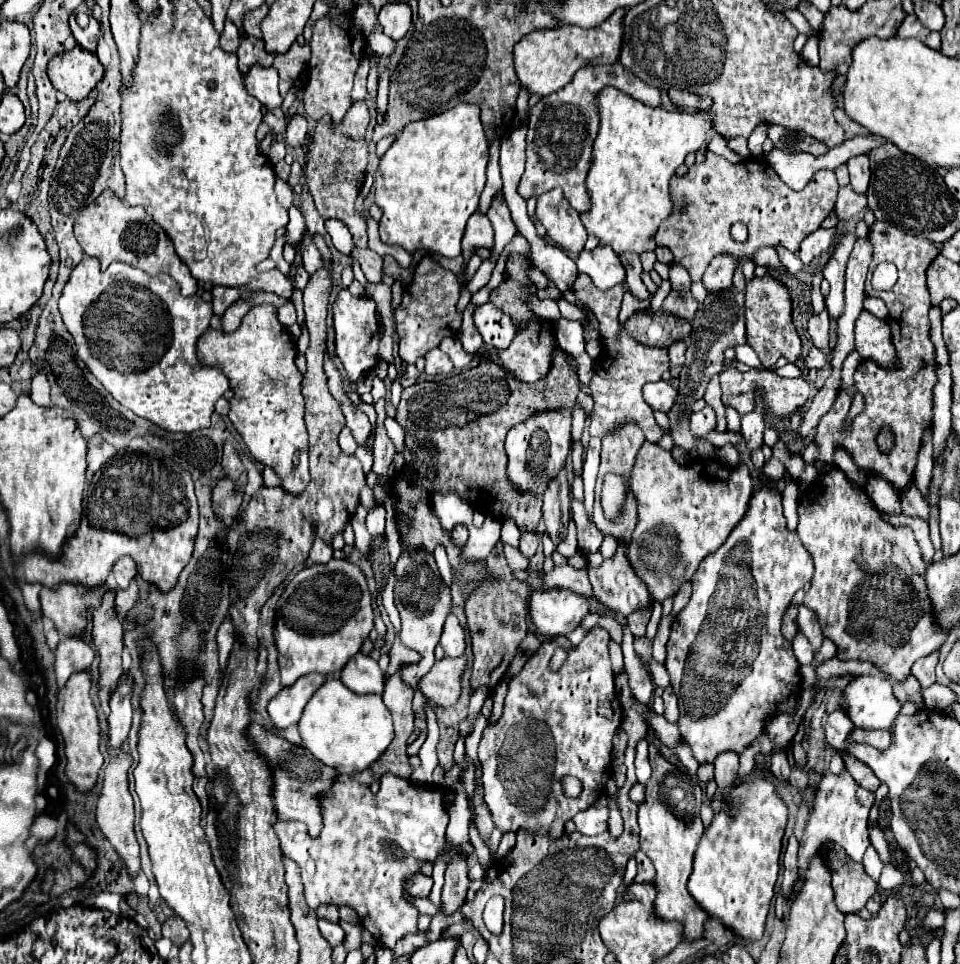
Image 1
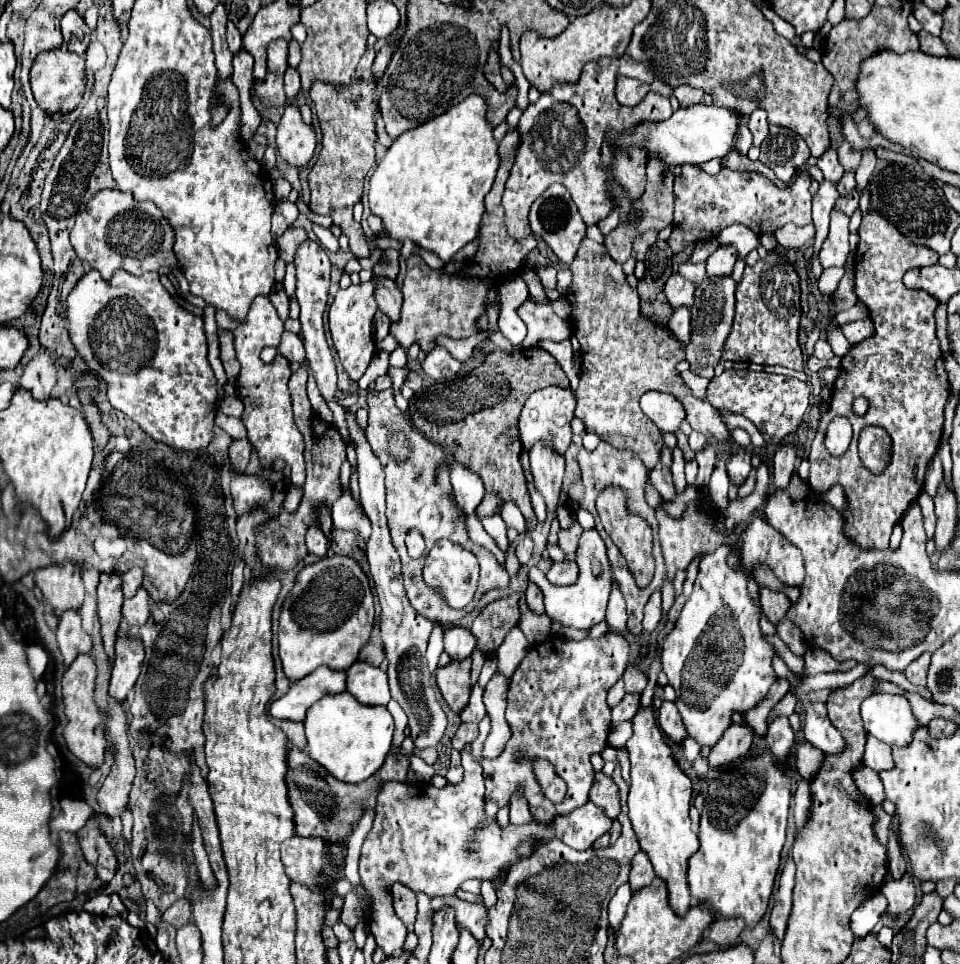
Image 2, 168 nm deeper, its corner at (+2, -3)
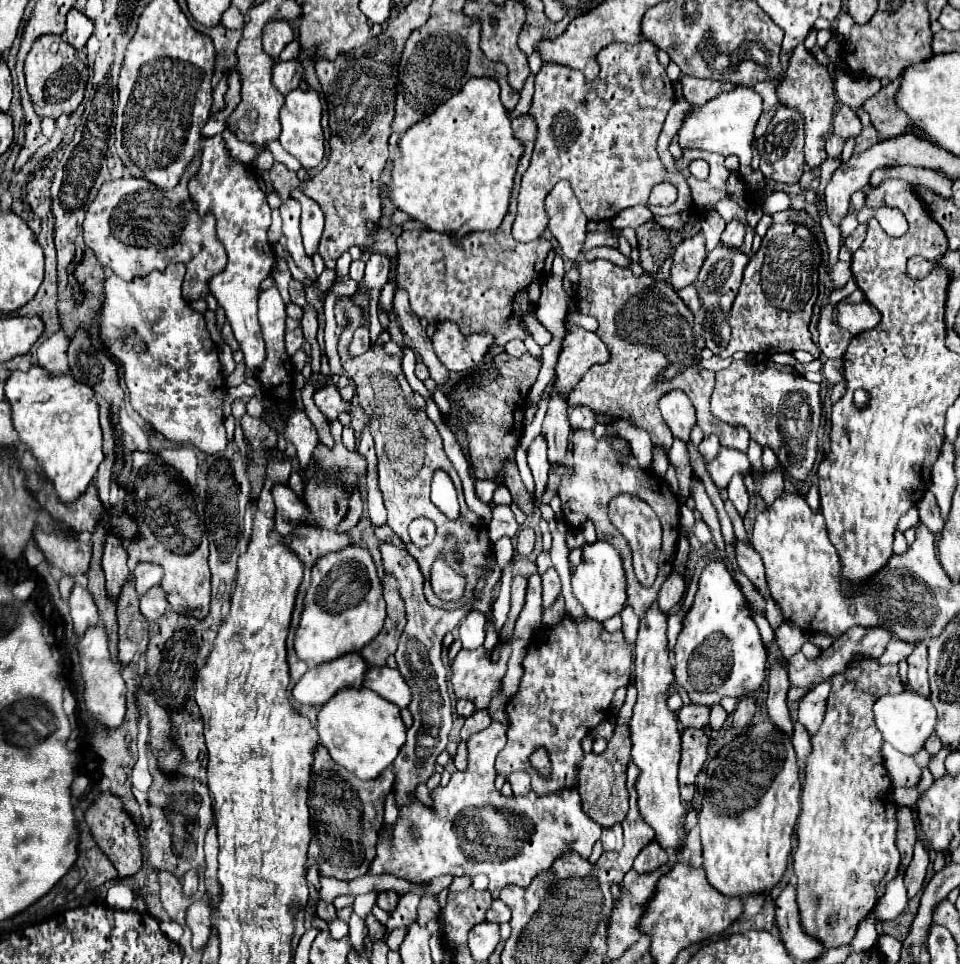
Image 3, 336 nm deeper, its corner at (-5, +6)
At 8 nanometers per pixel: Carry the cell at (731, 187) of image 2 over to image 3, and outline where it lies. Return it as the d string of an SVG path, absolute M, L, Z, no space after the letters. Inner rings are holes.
M685 148L683 156L677 162L677 170L683 170L691 160L703 158L709 162L709 176L705 180L697 180L693 176L689 176L689 186L691 186L691 196L693 196L693 204L699 212L711 212L711 204L719 202L721 198L727 198L725 194L725 184L727 184L727 176L729 170L723 166L723 156L721 154L713 154L713 152L705 152L705 150L691 150Z

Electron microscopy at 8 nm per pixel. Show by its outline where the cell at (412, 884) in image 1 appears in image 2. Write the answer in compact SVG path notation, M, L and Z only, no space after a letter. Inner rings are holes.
M398 883L392 889L394 893L394 911L398 913L398 917L408 925L408 931L414 929L414 921L416 921L416 893L412 889L408 889L406 885Z

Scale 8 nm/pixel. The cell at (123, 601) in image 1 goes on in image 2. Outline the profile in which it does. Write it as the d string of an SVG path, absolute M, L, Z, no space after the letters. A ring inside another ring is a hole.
M140 587L138 593L136 593L132 599L124 599L122 617L124 617L130 625L140 627L140 625L146 621L148 615L150 615L150 597L148 597L148 593Z

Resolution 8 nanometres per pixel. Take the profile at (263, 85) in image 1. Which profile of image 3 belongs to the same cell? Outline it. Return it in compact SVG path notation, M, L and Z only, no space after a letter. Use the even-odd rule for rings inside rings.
M289 60L289 62L277 62L273 66L273 84L279 88L279 92L287 94L305 80L305 68L299 64L299 60Z

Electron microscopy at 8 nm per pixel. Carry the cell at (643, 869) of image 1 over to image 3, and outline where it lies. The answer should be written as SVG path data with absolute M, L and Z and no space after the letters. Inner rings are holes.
M653 840L653 842L649 842L649 844L639 852L639 856L635 858L633 870L637 870L637 872L653 872L653 870L657 870L659 866L663 866L665 862L667 862L667 852Z

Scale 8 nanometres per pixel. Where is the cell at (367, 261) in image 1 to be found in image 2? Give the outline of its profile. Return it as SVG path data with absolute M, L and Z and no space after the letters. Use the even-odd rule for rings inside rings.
M374 275L372 281L376 285L374 297L376 297L376 303L378 303L378 309L382 313L386 313L390 317L390 321L398 321L398 313L400 313L400 307L402 307L400 289L394 285L392 279L382 277L382 275Z

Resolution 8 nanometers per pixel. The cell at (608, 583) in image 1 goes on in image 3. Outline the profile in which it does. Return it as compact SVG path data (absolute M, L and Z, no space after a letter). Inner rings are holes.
M549 568L541 578L543 578L543 608L549 608L555 602L555 596L561 592L561 580L553 568Z

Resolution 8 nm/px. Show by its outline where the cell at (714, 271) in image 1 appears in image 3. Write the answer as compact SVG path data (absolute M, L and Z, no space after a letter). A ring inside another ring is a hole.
M731 220L731 222L727 222L727 228L721 236L721 244L729 246L729 248L741 248L743 236L745 236L745 224L741 220Z

